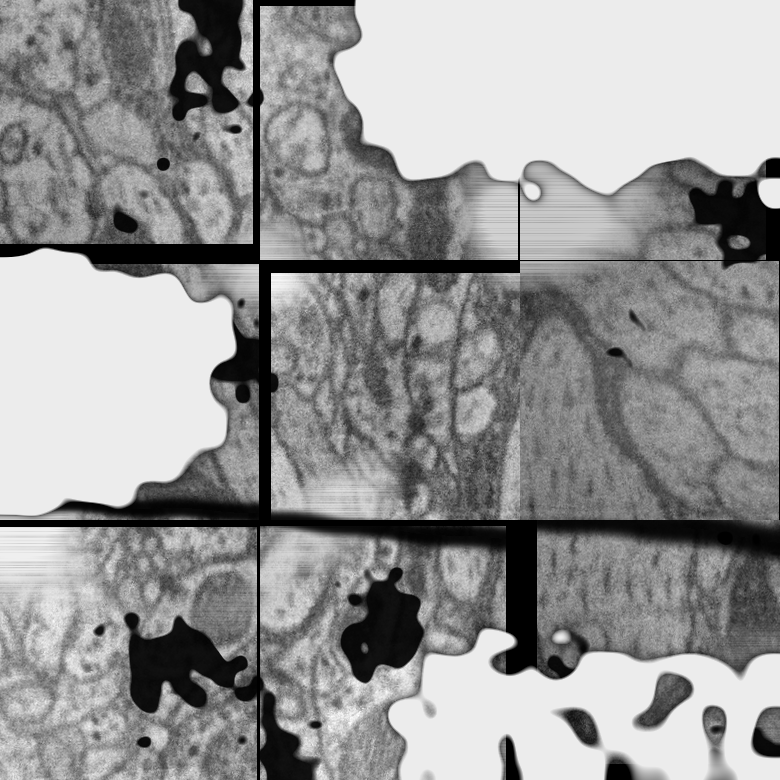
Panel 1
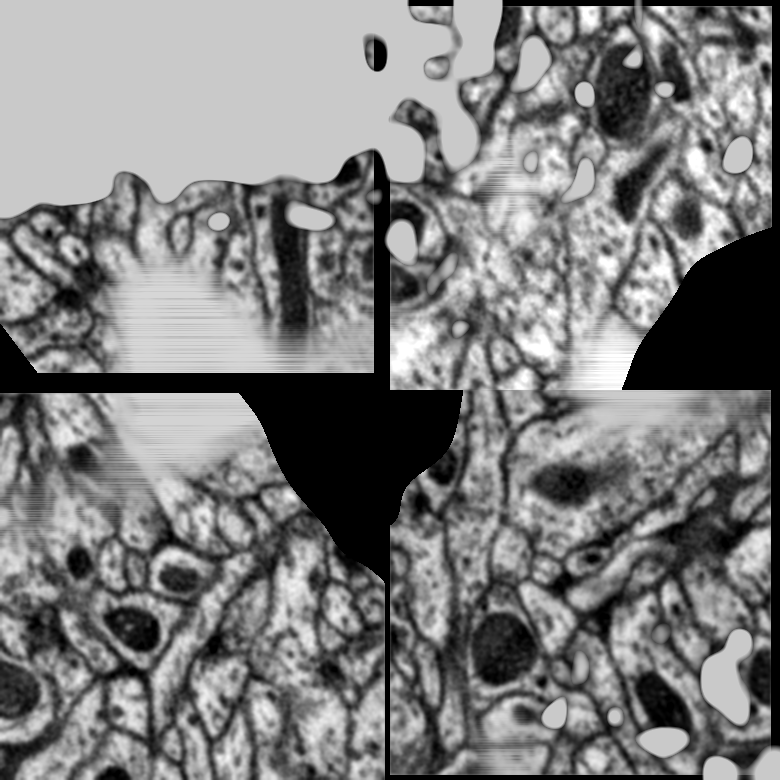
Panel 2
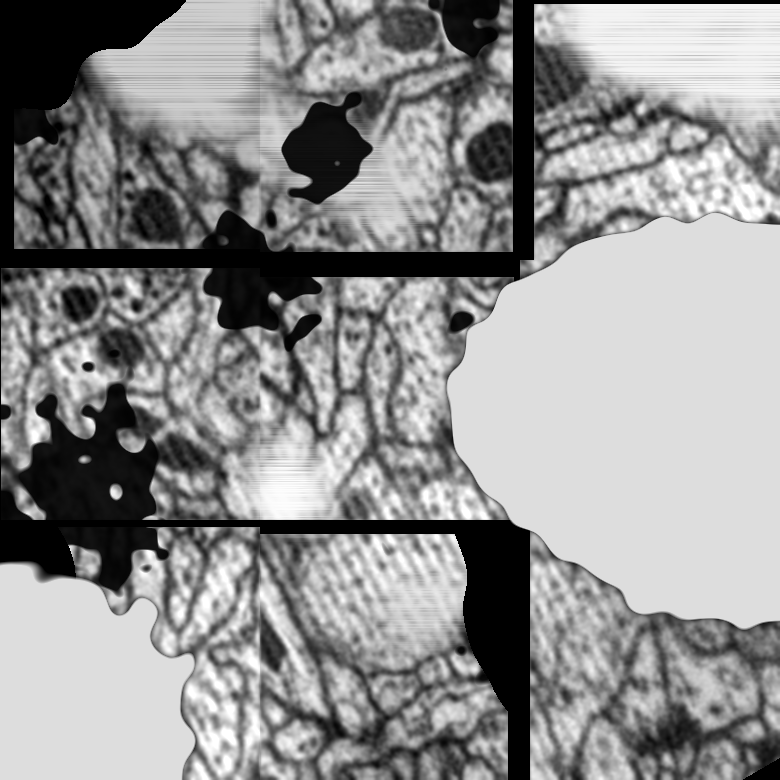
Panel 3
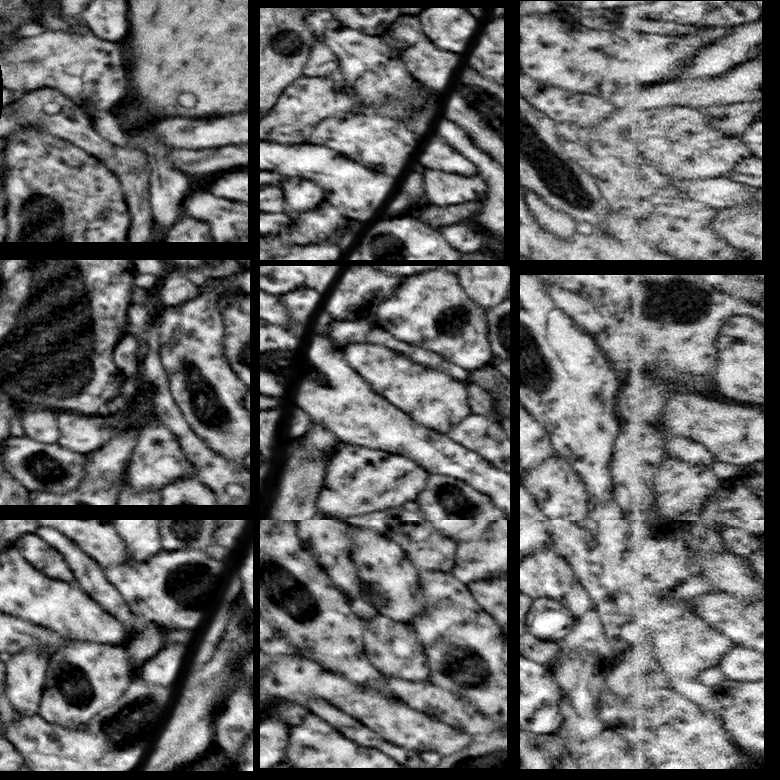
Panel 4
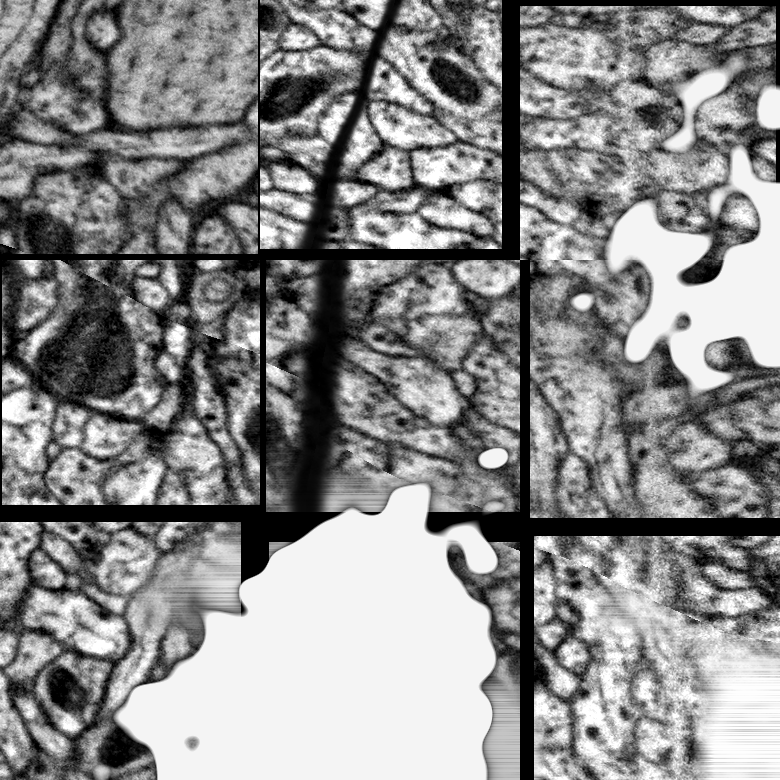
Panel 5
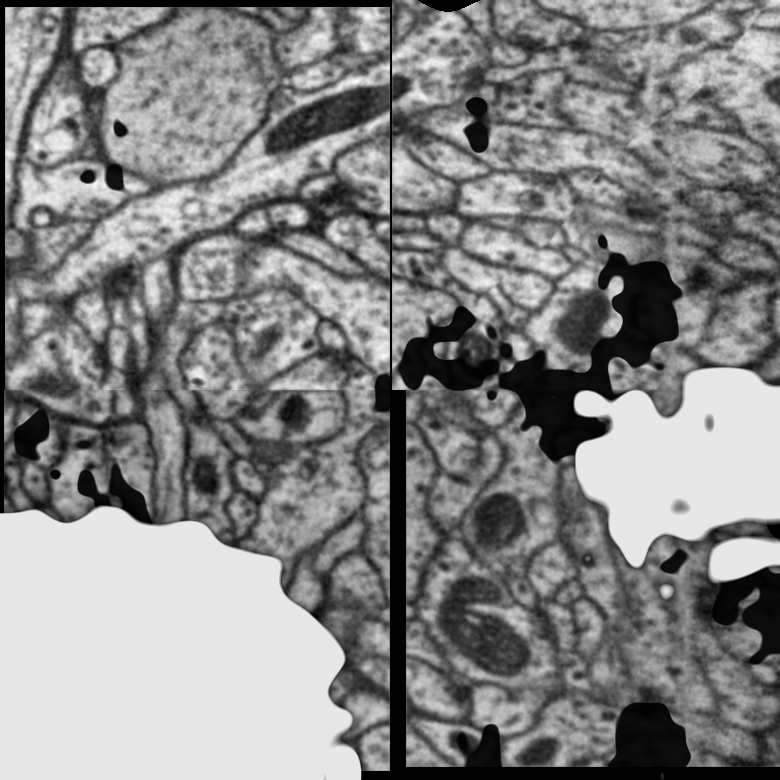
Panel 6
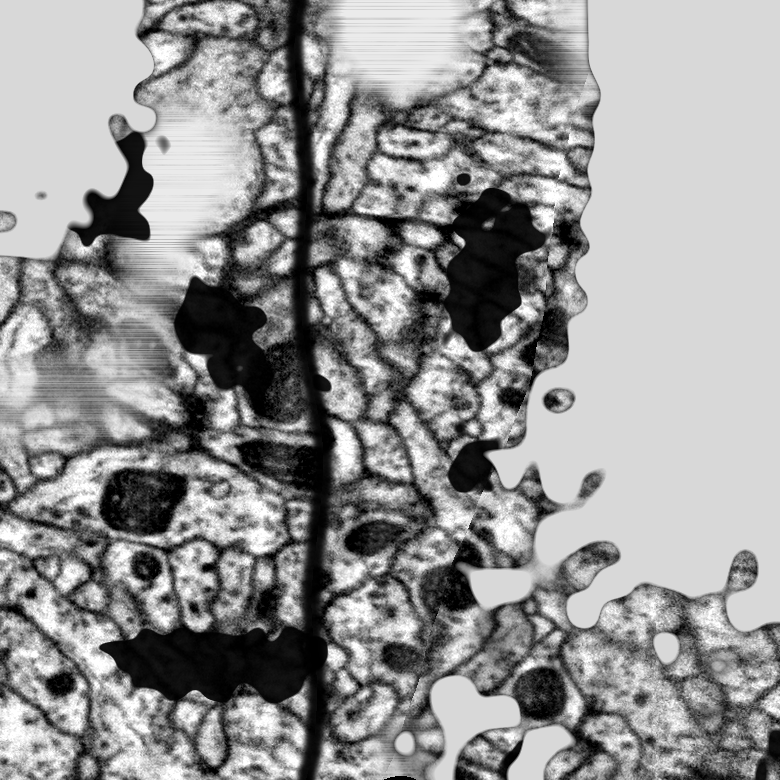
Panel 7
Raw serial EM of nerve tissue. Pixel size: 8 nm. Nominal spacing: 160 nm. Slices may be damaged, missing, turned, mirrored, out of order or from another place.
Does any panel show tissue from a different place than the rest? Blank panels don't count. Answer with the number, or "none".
1

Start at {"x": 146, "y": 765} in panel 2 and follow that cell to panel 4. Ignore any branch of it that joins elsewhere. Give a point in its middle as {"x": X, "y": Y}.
{"x": 430, "y": 310}

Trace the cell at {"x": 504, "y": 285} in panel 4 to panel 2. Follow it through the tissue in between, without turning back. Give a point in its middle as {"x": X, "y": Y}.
{"x": 555, "y": 19}

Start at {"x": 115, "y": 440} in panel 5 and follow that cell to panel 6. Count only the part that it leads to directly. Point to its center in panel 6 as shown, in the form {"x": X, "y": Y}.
{"x": 46, "y": 452}

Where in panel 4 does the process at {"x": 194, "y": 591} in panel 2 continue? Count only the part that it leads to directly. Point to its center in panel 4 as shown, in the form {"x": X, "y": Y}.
{"x": 300, "y": 195}

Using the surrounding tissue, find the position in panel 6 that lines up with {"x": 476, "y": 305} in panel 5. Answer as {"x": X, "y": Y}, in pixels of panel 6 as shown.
{"x": 514, "y": 312}

